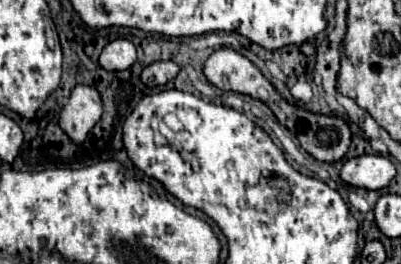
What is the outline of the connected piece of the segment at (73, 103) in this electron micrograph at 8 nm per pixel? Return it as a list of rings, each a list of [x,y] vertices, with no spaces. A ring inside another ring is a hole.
[[[77,85],[61,111],[59,125],[77,145],[81,145],[93,125],[101,119],[101,113],[103,103],[99,91],[89,85]]]

